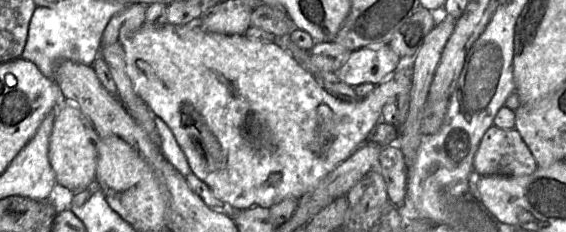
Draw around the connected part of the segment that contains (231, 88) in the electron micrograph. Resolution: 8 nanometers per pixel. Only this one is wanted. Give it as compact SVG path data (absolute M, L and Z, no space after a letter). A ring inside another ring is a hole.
M196 23L176 26L166 24L164 26L144 26L132 37L128 38L122 47L125 52L126 70L130 77L134 91L144 100L150 110L161 117L173 132L178 145L185 154L192 173L205 182L212 190L214 196L224 202L230 210L248 209L254 206L271 208L273 205L287 198L300 199L302 196L317 187L320 181L335 167L347 159L360 145L367 141L370 131L375 124L381 121L383 106L389 101L395 101L399 94L408 92L412 86L412 62L403 62L401 59L399 67L385 81L377 85L367 96L349 101L330 93L319 83L313 74L302 67L295 58L279 43L262 43L247 38L245 35L228 35L206 32ZM184 105L192 106L196 115L182 112ZM201 118L208 125L212 133L217 137L224 151L223 161L215 161L205 151L201 141L200 133L196 127L196 121Z

